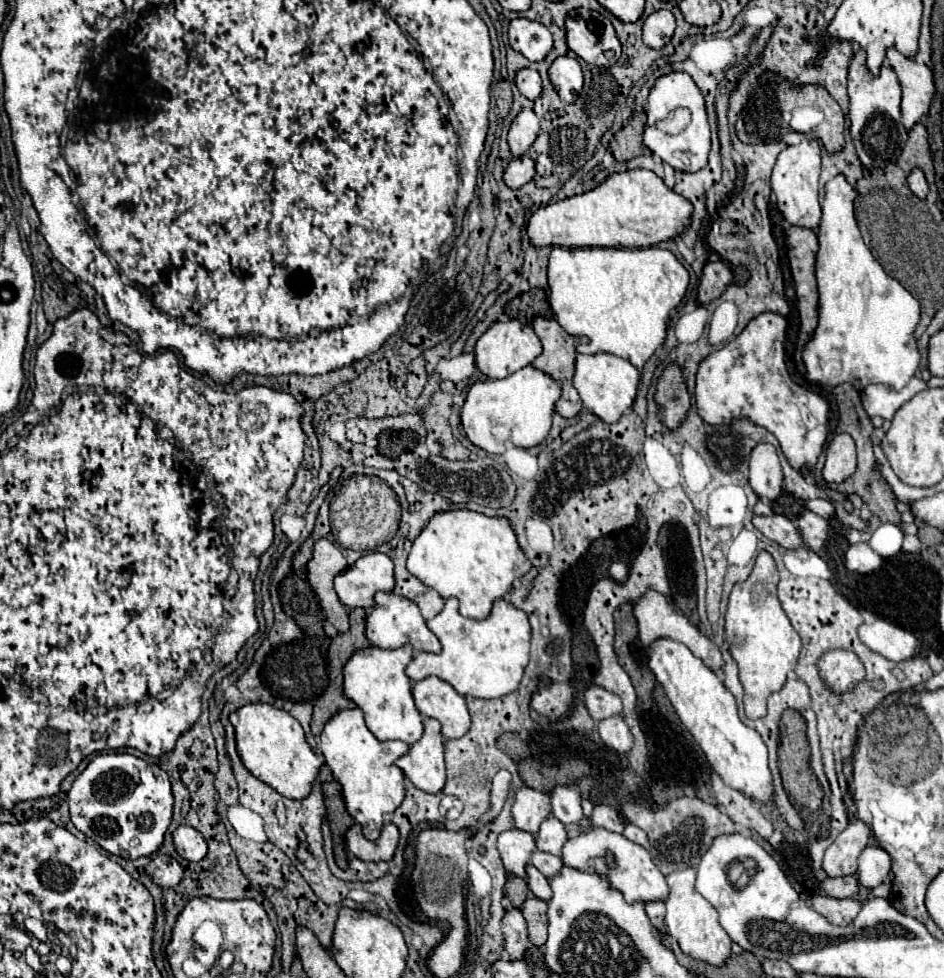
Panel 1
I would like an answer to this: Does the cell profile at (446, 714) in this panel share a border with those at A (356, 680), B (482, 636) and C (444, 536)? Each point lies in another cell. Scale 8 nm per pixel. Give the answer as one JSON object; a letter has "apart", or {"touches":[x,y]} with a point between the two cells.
{"A":{"touches":[414,701]},"B":{"touches":[444,681]},"C":"apart"}

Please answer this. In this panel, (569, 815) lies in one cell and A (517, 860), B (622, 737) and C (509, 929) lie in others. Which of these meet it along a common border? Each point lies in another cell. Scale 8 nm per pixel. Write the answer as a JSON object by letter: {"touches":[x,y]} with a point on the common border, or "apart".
{"A":"apart","B":"apart","C":"apart"}

